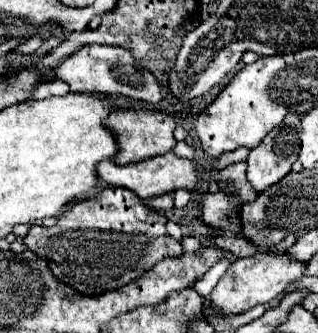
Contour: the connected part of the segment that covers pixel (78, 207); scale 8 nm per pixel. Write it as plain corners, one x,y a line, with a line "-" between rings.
106,188
92,198
70,204
54,228
30,228
24,246
48,262
58,282
84,296
122,288
166,256
182,254
180,242
166,236
164,214
146,206
126,188

